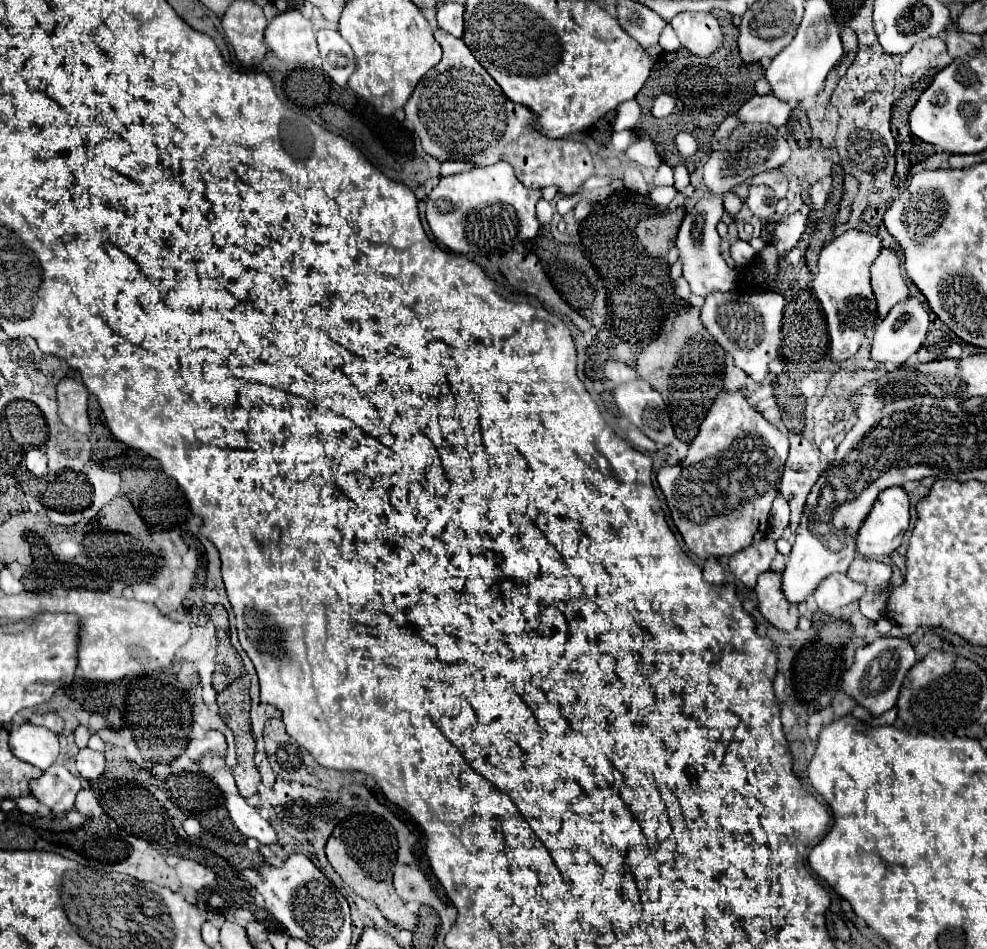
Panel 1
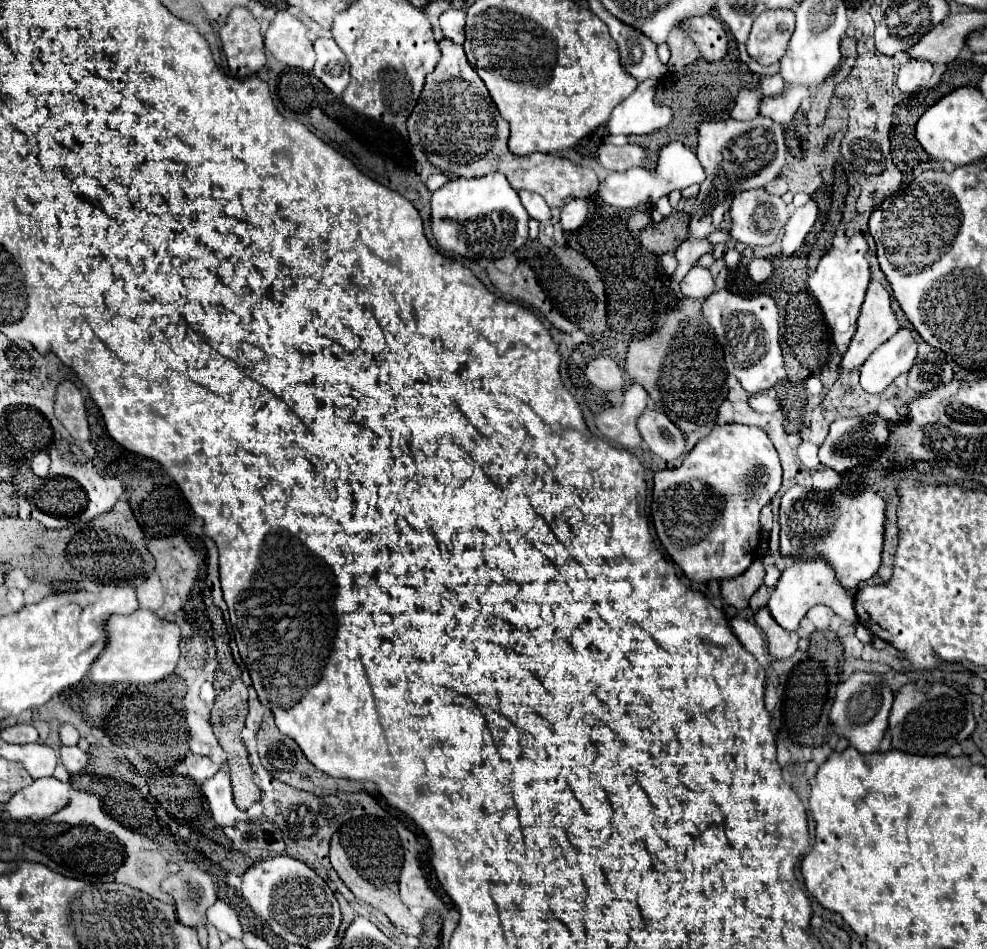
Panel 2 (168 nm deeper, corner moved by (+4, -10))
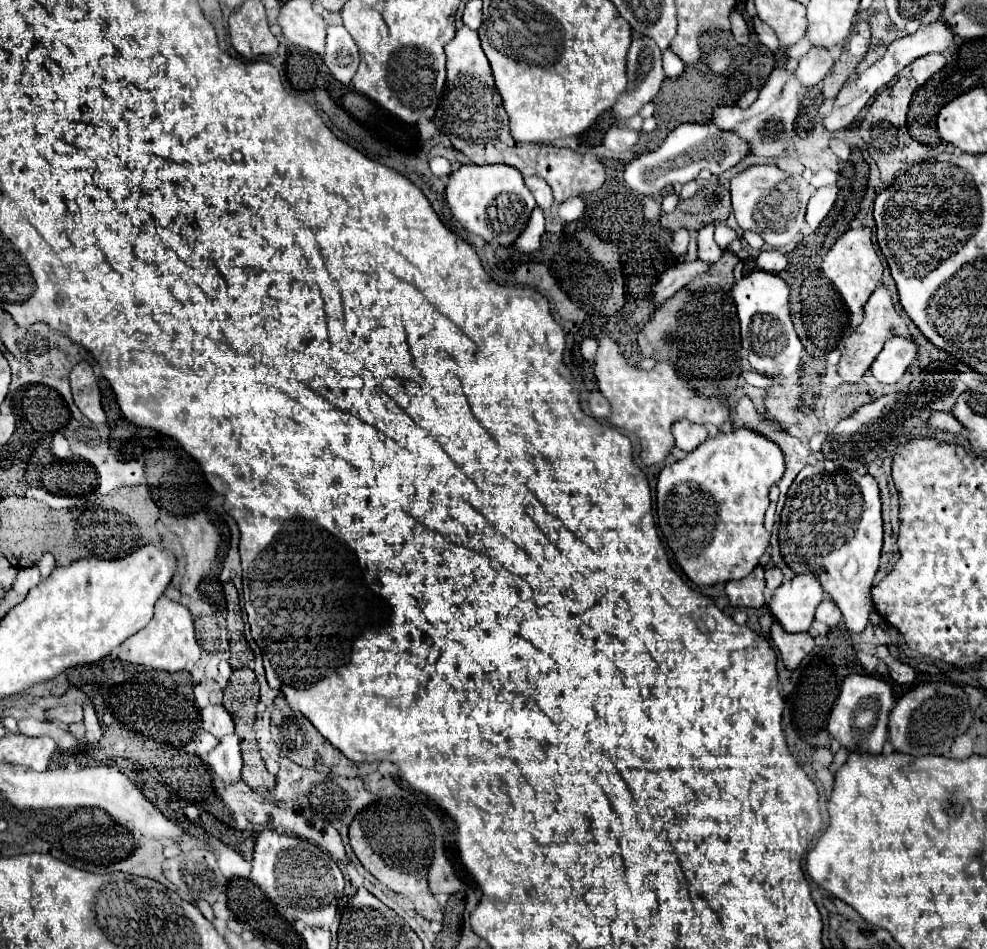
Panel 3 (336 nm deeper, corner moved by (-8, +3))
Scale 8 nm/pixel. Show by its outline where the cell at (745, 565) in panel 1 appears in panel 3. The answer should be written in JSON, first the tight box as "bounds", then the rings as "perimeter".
{"bounds":[724,567,766,609],"perimeter":[[[756,567],[744,579],[730,581],[724,587],[724,591],[726,591],[732,607],[760,609],[766,603],[766,599],[764,599],[764,569]]]}

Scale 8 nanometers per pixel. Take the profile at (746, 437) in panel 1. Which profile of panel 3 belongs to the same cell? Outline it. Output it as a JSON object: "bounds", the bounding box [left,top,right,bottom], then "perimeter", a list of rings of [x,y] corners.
{"bounds":[656,427,784,585],"perimeter":[[[742,427],[706,439],[682,461],[666,465],[656,485],[658,527],[682,573],[694,585],[716,585],[746,577],[768,547],[764,513],[768,489],[780,481],[784,457],[776,443]]]}

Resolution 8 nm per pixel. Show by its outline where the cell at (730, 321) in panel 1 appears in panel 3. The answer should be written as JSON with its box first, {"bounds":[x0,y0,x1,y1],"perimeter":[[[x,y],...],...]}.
{"bounds":[732,271,804,377],"perimeter":[[[754,271],[746,275],[744,279],[736,281],[732,285],[732,299],[738,305],[738,319],[742,327],[742,347],[748,353],[748,361],[752,369],[758,373],[774,373],[774,361],[776,369],[784,369],[784,377],[794,377],[802,365],[804,345],[798,339],[790,309],[788,309],[788,285],[782,277],[766,271]]]}

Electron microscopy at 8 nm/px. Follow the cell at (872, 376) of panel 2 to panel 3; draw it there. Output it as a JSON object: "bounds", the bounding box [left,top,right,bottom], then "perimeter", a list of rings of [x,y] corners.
{"bounds":[870,337,918,383],"perimeter":[[[892,337],[886,341],[884,349],[874,359],[870,371],[880,383],[896,383],[906,373],[908,365],[914,361],[918,345],[912,339]]]}

